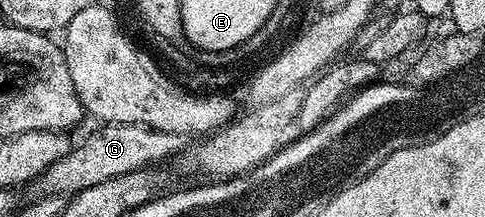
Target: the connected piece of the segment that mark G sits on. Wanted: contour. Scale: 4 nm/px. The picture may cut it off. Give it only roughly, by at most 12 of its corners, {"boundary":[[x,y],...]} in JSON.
{"boundary":[[101,123],[39,178],[65,197],[156,166],[187,139]]}

